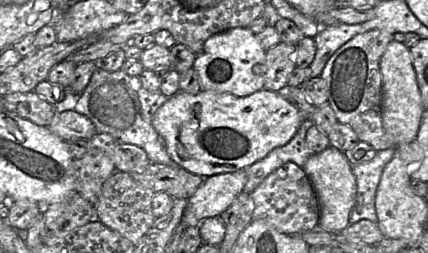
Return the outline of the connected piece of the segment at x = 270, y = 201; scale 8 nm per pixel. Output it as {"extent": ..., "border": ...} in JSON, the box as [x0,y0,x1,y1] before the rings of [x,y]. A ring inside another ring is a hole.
{"extent":[250,162,320,234],"border":[[[288,162],[250,194],[254,203],[253,220],[263,220],[284,234],[299,234],[319,225],[320,206],[315,189],[303,167]]]}

